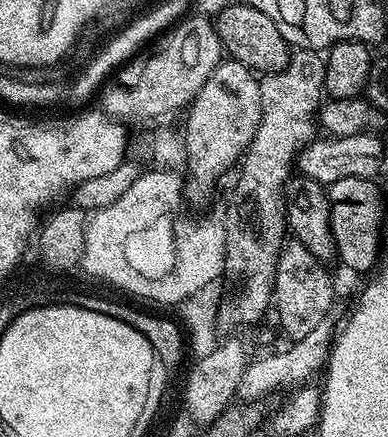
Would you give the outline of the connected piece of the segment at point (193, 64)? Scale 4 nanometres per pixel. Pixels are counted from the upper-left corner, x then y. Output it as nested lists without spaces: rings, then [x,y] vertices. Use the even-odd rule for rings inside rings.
[[[184,17],[178,24],[171,26],[162,36],[156,37],[145,52],[135,54],[111,74],[101,90],[101,109],[104,114],[130,122],[165,116],[190,106],[197,92],[201,92],[205,80],[209,80],[209,76],[225,58],[214,21],[210,17],[191,17]]]

